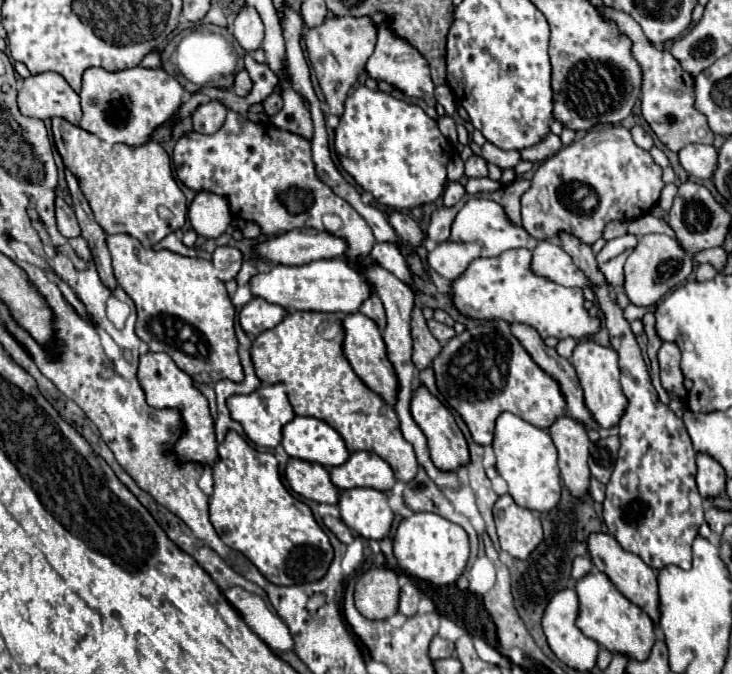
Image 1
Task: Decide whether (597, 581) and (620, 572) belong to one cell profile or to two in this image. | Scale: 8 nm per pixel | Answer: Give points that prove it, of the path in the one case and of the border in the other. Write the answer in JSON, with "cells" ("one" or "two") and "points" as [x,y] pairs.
{"cells":"two","points":[[594,569],[606,574],[615,585],[615,588],[625,598],[628,598],[633,604],[644,610],[657,625]]}

